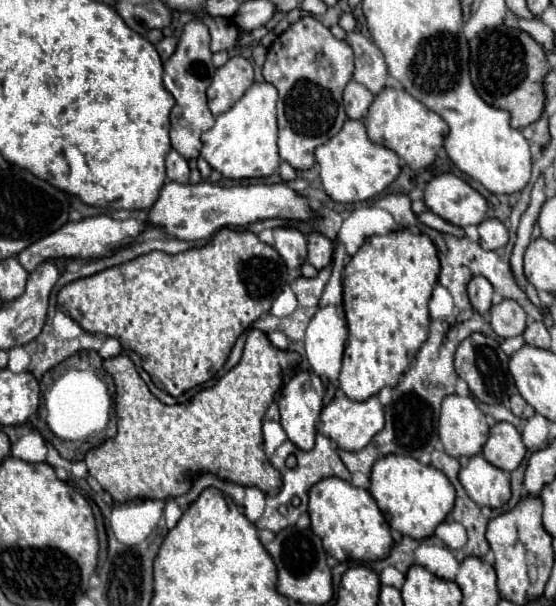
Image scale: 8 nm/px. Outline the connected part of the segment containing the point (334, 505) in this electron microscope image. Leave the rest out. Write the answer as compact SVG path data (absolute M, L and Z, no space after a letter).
M327 477L309 491L311 529L321 537L323 549L337 561L377 561L389 553L393 537L375 499L367 489L353 487L349 481Z

